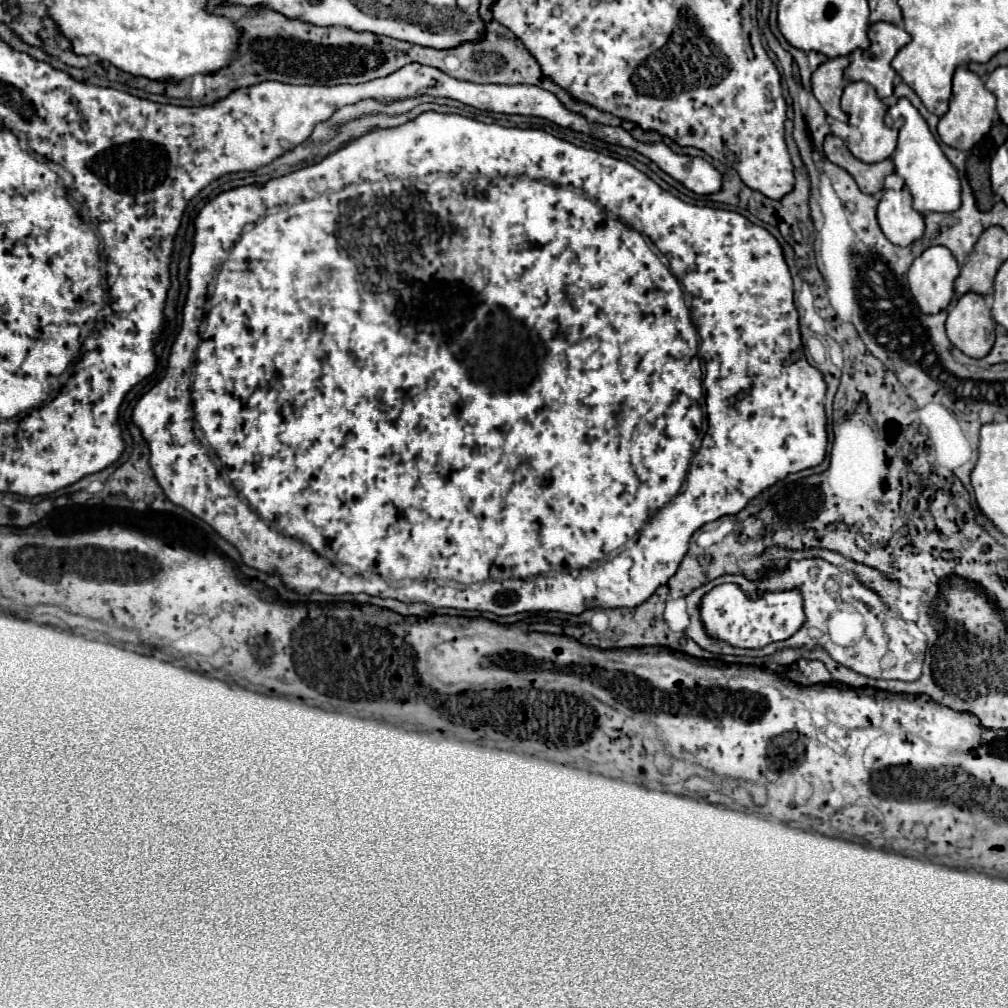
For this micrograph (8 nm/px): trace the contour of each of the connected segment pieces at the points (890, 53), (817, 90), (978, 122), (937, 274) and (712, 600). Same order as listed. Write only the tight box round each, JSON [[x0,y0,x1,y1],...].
[[844,22,910,98],[812,56,848,122],[938,68,996,150],[908,246,958,314],[700,584,806,648]]

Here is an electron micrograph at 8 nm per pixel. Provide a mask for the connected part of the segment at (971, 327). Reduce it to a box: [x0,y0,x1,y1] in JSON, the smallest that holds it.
[946,294,994,358]

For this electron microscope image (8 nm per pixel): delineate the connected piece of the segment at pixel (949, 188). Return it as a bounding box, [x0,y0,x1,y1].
[888,98,960,214]

